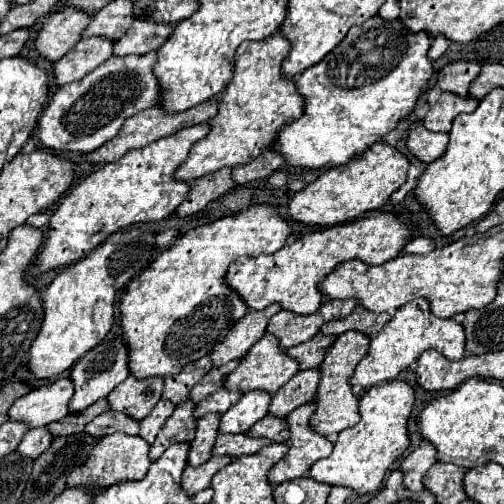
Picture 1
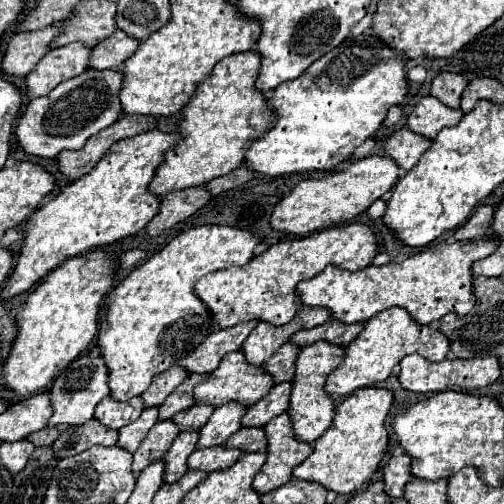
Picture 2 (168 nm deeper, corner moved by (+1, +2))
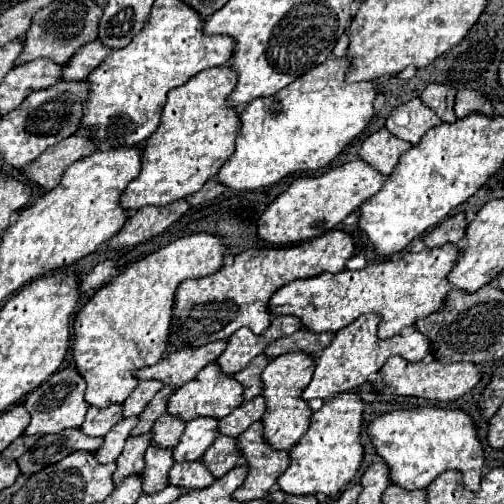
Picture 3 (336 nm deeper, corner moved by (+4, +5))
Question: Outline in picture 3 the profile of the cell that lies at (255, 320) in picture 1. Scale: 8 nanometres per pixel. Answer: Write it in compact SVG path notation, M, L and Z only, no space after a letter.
M227 340L211 342L211 344L205 344L203 348L181 348L177 352L163 356L157 364L139 368L133 374L137 380L139 378L141 380L161 380L163 384L171 388L181 388L183 384L193 380L193 376L201 368L215 362L219 354L225 350L225 346L227 346Z

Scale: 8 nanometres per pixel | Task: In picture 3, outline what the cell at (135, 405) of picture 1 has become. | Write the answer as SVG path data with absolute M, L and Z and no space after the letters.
M111 404L107 408L95 408L91 406L85 414L85 422L81 424L81 432L87 436L105 436L119 420L121 420L121 406Z

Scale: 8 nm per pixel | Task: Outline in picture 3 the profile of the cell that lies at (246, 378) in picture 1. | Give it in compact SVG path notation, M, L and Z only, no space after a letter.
M217 362L205 366L195 380L187 382L185 386L181 386L179 390L175 390L169 400L167 400L167 414L179 418L179 420L193 420L193 418L201 418L201 416L209 416L209 418L225 418L229 412L233 412L239 404L243 402L243 388L241 384L233 378L221 372L221 368L217 366Z

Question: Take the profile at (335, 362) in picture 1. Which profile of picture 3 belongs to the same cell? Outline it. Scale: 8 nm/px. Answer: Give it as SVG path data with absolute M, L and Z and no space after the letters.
M291 352L287 356L273 358L261 372L263 380L261 396L265 398L267 404L267 410L263 414L263 438L275 450L289 450L299 442L299 438L309 428L311 410L307 408L305 400L299 400L299 392L307 388L307 384L311 382L311 368L315 368L311 356L299 356L299 352Z

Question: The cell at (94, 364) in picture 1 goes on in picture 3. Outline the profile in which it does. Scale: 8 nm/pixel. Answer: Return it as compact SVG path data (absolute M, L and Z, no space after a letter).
M65 368L55 372L49 380L45 380L35 392L31 392L23 406L31 416L31 422L27 424L23 436L35 436L35 434L57 434L67 428L79 428L83 424L87 402L83 400L85 394L85 380L79 376L75 368Z

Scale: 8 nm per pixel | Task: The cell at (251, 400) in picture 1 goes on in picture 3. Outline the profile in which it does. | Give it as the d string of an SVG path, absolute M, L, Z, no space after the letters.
M191 420L173 448L175 462L193 462L203 456L203 452L217 438L217 420Z

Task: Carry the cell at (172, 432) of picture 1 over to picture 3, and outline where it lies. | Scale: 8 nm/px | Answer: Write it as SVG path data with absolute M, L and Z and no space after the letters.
M149 434L129 438L123 452L117 458L117 470L113 472L113 482L121 484L127 476L139 474L143 470L143 452L149 448Z

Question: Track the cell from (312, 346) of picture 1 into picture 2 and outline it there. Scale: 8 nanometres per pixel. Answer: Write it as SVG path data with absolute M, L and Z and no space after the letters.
M284 343L266 363L266 371L270 371L270 375L274 375L276 383L282 381L292 381L294 373L296 373L296 365L294 361L298 359L298 353L302 351L302 347L294 345L294 343Z

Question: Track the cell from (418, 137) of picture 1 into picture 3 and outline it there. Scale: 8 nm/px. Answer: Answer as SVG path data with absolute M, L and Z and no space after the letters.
M381 128L365 138L359 148L359 158L367 160L367 164L377 168L383 176L389 176L399 162L399 156L409 148L411 146L405 140L399 140L397 136L391 136L391 132Z

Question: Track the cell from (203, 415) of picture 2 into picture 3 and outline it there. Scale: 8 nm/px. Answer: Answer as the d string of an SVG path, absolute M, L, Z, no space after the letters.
M163 414L151 428L151 446L155 448L173 448L179 440L179 432L183 432L185 424L179 424L173 416Z

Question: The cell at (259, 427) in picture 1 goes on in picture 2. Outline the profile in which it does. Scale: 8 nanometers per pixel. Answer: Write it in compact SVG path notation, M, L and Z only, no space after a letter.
M242 427L226 441L226 447L238 447L248 453L266 451L266 445L266 431L262 427Z

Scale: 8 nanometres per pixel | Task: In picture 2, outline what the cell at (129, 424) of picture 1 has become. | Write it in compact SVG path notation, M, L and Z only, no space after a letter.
M92 417L90 421L82 423L82 425L74 425L68 427L68 431L64 431L56 441L54 441L54 451L58 457L72 457L78 455L82 451L86 451L92 445L116 445L118 441L118 431L98 423L96 417Z

